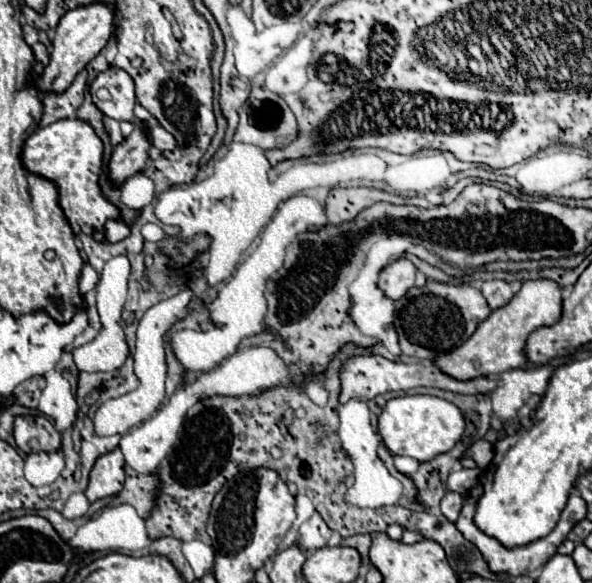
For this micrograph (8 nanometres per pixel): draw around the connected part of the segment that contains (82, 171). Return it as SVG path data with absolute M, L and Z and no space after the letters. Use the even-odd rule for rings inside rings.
M61 119L53 125L37 129L23 145L23 163L33 173L55 181L59 187L59 205L71 225L79 225L85 235L105 231L109 219L121 219L121 211L101 191L99 177L103 173L103 143L89 123L81 119Z

